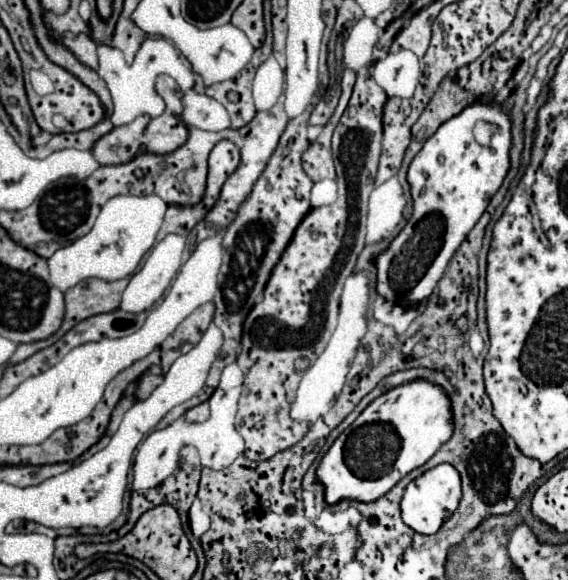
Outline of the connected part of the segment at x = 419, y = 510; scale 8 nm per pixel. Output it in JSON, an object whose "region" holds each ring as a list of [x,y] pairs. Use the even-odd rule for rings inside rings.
{"region":[[[438,464],[406,486],[402,496],[402,520],[418,534],[436,534],[440,526],[454,514],[460,502],[460,474],[452,464]]]}

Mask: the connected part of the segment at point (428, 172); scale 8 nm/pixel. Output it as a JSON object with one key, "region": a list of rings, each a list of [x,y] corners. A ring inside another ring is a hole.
{"region":[[[476,102],[458,116],[446,120],[408,168],[408,184],[414,212],[402,232],[390,246],[376,256],[376,290],[378,294],[402,308],[420,308],[428,304],[430,294],[444,276],[444,270],[464,242],[472,226],[484,214],[490,198],[498,192],[510,168],[510,118],[502,106]],[[478,120],[498,126],[490,146],[474,142],[472,128]]]}

